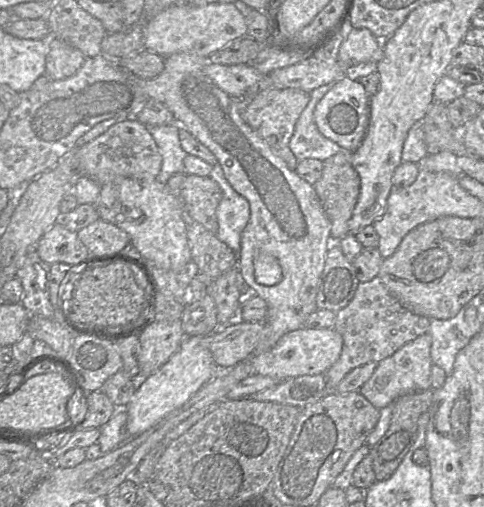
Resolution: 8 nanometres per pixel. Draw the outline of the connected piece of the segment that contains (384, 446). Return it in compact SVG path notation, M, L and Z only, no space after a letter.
M434 389L417 391L397 398L392 404L392 414L388 430L380 440L370 448L372 467L376 481L389 479L417 439L419 417L429 412L433 401Z

